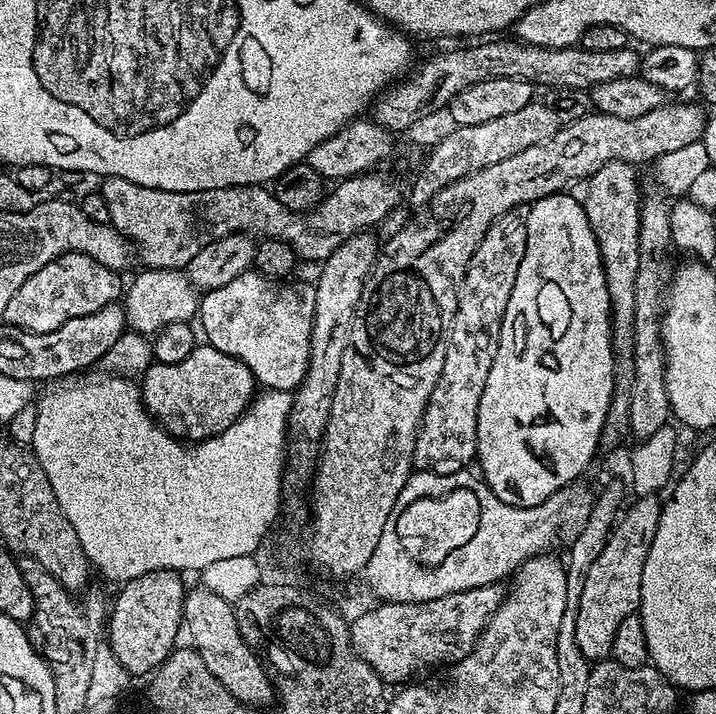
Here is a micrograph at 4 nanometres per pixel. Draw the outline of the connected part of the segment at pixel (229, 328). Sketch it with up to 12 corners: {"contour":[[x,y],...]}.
{"contour":[[255,270],[205,293],[205,341],[259,385],[309,366],[315,285]]}

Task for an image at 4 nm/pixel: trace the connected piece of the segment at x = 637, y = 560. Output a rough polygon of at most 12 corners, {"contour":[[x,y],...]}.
{"contour":[[662,500],[623,509],[586,574],[578,650],[611,657],[618,626],[640,607],[642,566]]}

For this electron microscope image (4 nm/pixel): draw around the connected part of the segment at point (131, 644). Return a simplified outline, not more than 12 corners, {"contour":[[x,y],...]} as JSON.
{"contour":[[185,577],[123,581],[106,640],[124,671],[155,673],[177,647]]}

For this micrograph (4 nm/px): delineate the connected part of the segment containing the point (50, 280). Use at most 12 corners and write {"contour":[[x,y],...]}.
{"contour":[[62,254],[22,282],[2,320],[58,330],[122,296],[121,273]]}

